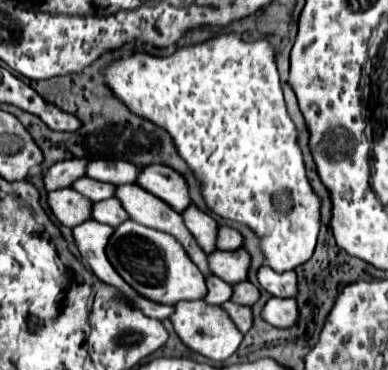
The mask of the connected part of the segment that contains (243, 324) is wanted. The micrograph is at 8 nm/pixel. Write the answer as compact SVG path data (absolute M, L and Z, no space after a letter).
M228 300L228 302L224 304L224 308L228 310L230 318L234 320L234 324L238 326L238 330L240 330L242 334L246 334L246 332L252 328L254 316L252 316L252 308L250 308L250 306L240 306L240 304Z

